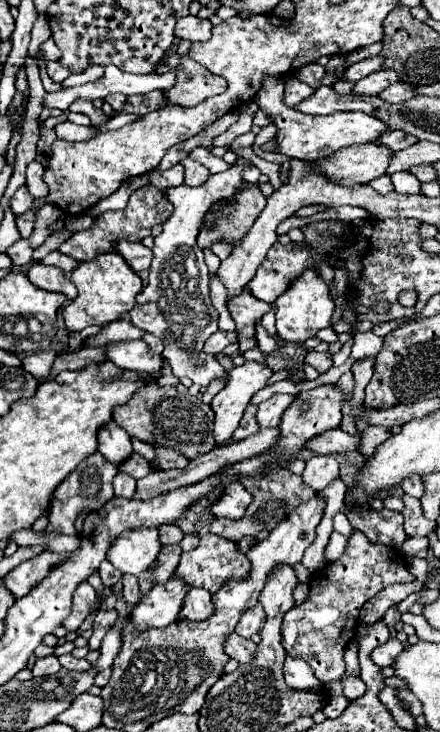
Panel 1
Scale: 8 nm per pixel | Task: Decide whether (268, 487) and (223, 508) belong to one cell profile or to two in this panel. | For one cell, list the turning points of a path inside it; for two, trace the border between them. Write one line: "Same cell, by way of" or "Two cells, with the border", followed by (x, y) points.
Two cells, with the border (214, 517), (228, 517), (232, 520), (239, 520), (249, 508), (253, 496), (249, 490), (246, 490), (246, 487), (239, 479)

